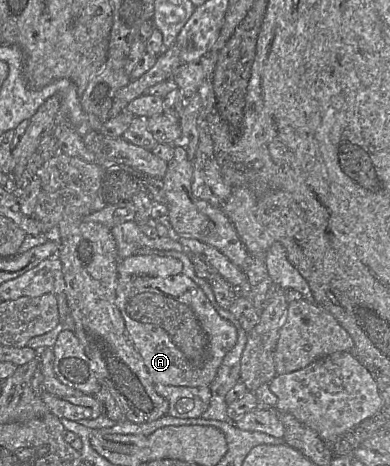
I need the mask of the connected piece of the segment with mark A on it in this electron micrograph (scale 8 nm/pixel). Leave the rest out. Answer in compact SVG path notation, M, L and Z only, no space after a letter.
M59 152L38 171L41 191L32 217L42 225L44 234L56 230L56 240L60 243L57 257L63 266L64 293L74 320L74 333L90 359L101 387L110 392L126 421L144 424L168 414L169 403L155 391L155 384L210 387L223 358L237 342L237 329L217 313L201 288L183 274L118 278L121 260L111 229L99 223L83 222L83 217L108 206L101 199L104 172L105 168L98 164Z

